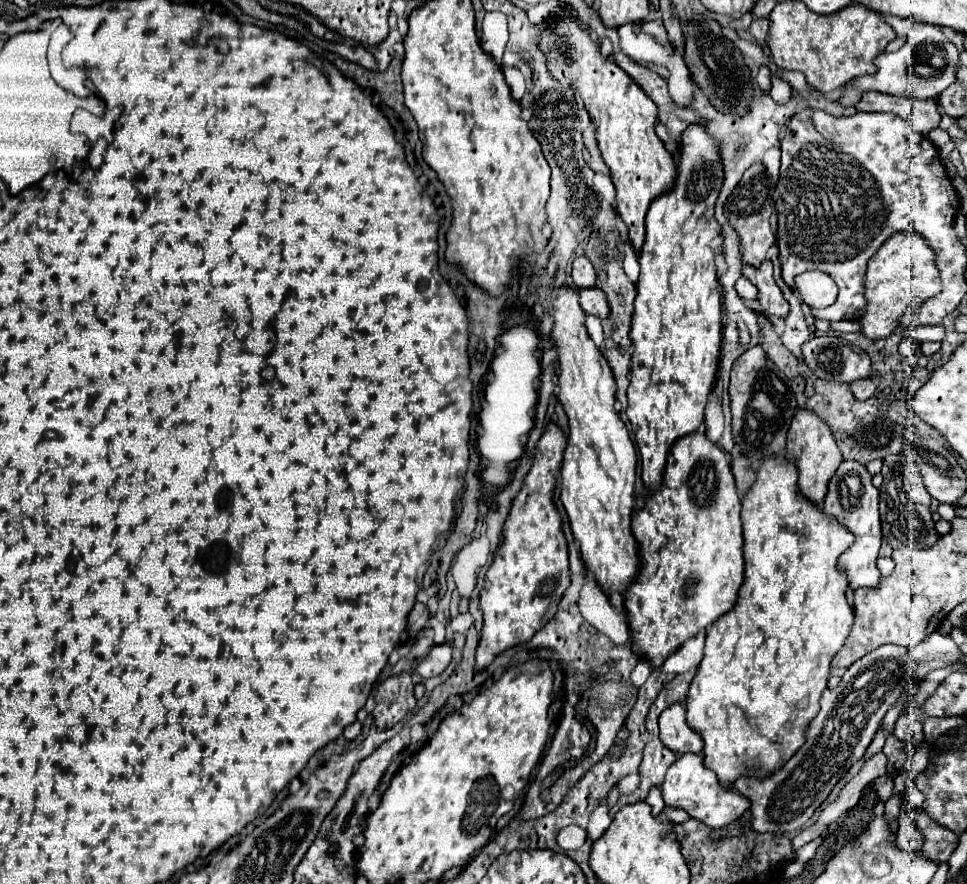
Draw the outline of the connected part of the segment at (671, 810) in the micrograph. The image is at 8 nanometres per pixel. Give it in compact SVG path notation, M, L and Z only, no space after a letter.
M667 805L667 807L663 807L661 813L663 813L665 819L675 821L675 823L685 823L685 821L689 821L689 813L683 811L683 809L677 809L677 807L669 807L669 805Z

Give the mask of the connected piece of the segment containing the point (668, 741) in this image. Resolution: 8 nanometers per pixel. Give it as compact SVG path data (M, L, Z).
M673 703L661 713L659 729L661 729L661 739L665 747L669 747L671 751L677 751L677 753L703 751L703 739L685 721L685 707L681 703Z

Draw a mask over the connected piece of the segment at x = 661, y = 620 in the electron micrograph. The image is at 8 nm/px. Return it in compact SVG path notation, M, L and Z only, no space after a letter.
M699 431L677 439L667 455L661 485L655 491L649 491L645 505L633 513L633 535L639 543L643 569L641 577L627 589L625 609L631 617L633 651L647 655L651 667L663 665L669 653L679 649L699 629L709 627L735 605L745 571L743 525L739 513L741 501L727 453Z

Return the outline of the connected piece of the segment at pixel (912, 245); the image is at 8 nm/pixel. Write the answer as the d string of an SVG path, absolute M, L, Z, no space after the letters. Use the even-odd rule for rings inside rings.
M897 231L895 235L891 235L871 257L867 267L867 313L861 317L861 333L871 339L889 337L901 325L901 319L909 309L917 309L927 299L935 297L941 291L939 269L935 259L935 249L929 247L921 235L905 231Z

